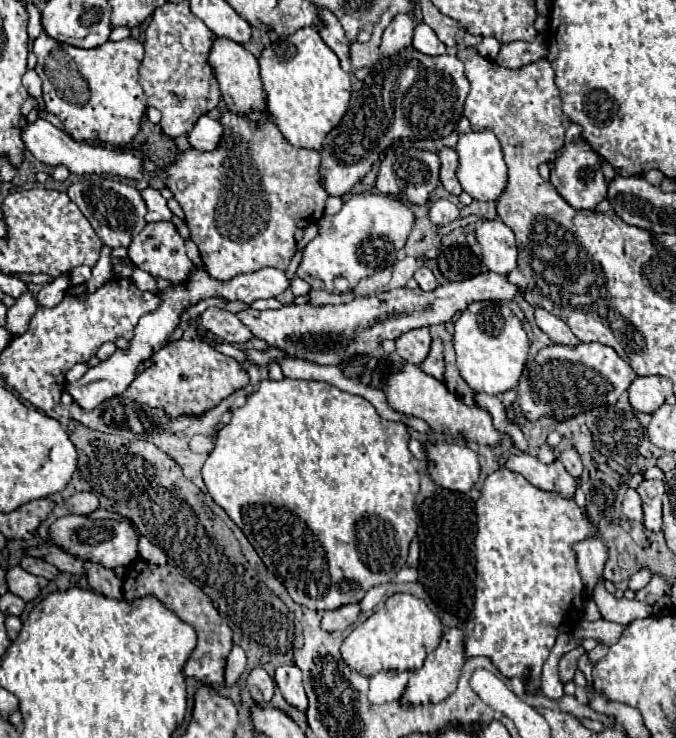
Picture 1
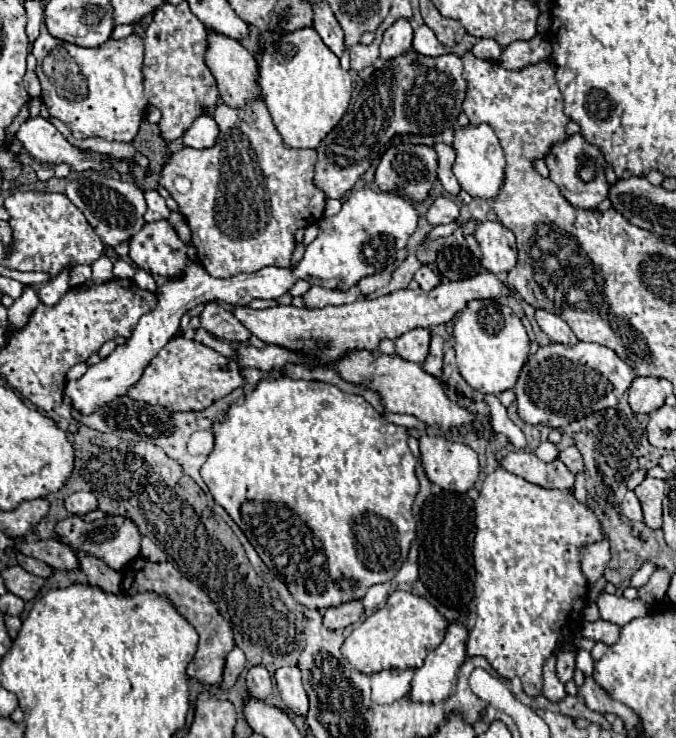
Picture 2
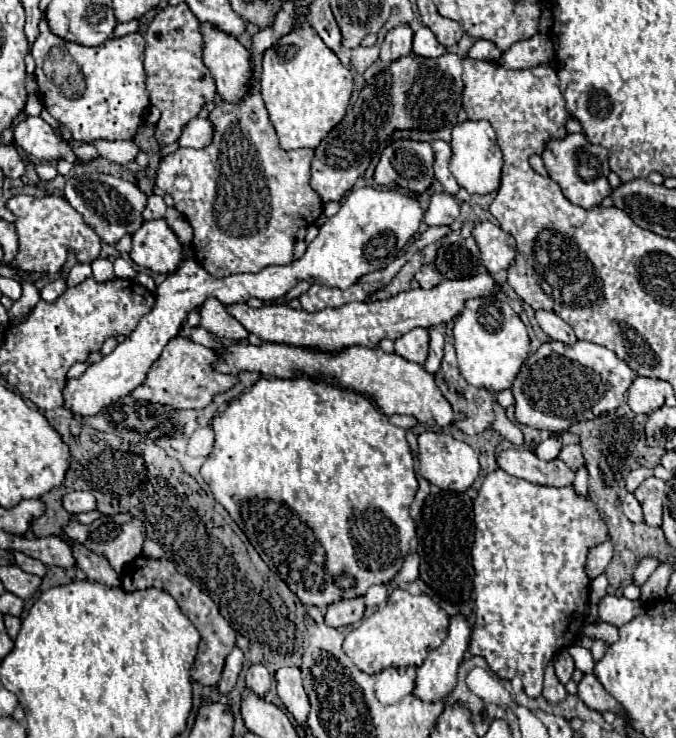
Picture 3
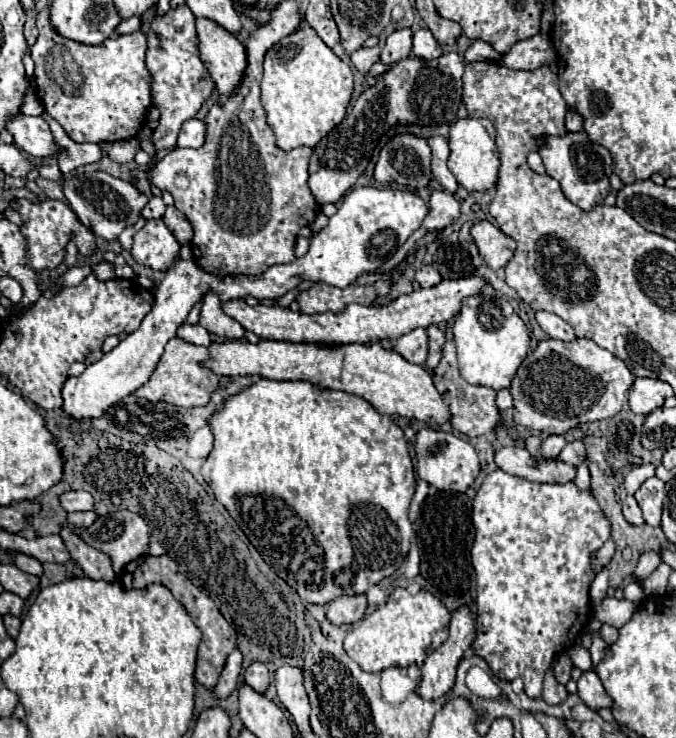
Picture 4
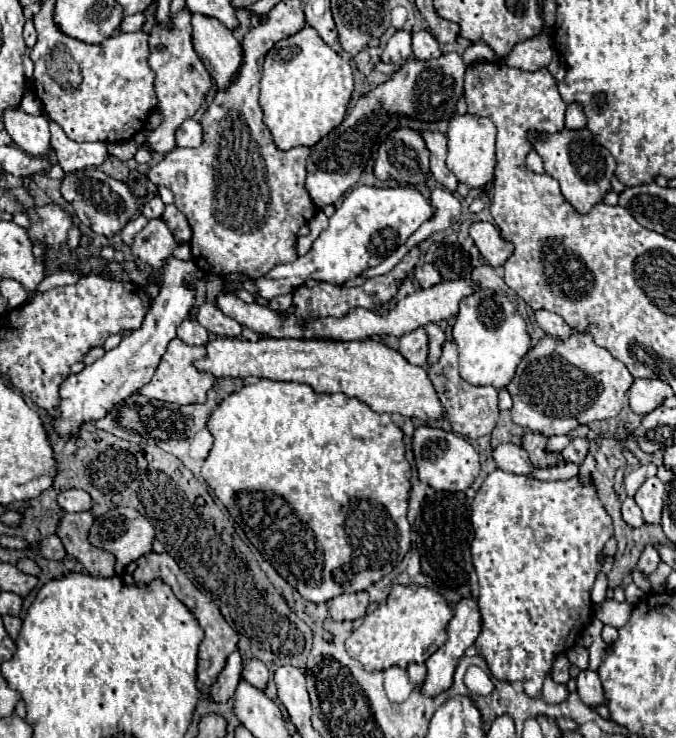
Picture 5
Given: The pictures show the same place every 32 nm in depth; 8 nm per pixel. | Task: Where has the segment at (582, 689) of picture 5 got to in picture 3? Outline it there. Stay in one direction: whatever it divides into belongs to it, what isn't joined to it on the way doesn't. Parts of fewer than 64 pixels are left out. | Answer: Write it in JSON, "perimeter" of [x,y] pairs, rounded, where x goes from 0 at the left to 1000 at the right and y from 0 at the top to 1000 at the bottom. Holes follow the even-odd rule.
{"perimeter":[[[864,913],[861,924],[855,927],[855,943],[864,949],[864,954],[882,965],[908,965],[926,970],[926,962],[891,932],[891,927],[882,921],[879,913]]]}

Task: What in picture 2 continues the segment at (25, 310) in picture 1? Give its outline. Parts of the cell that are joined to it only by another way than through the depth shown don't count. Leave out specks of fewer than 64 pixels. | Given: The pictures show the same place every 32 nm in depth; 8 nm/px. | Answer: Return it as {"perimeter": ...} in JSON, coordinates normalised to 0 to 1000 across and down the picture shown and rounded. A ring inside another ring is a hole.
{"perimeter":[[[38,388],[33,401],[12,417],[12,447],[33,447],[33,442],[38,442],[38,431],[44,431],[56,409],[56,398]]]}

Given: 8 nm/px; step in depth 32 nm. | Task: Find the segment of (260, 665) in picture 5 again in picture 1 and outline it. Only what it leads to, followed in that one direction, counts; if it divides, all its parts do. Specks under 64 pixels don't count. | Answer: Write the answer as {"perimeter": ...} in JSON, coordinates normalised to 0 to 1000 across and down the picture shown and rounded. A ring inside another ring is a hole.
{"perimeter":[[[376,905],[370,911],[370,916],[367,916],[367,935],[370,935],[370,940],[373,940],[379,954],[388,957],[388,954],[399,951],[402,943],[405,943],[405,932],[408,932],[408,927],[405,927],[405,921],[399,919],[399,913],[393,908]]]}

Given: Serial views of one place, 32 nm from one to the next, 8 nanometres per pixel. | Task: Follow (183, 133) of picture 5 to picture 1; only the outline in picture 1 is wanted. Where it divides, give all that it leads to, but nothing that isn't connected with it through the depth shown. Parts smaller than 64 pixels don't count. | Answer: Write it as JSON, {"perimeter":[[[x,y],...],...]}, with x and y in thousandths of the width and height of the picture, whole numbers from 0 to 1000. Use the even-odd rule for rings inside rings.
{"perimeter":[[[299,157],[290,171],[284,173],[284,179],[278,182],[278,192],[284,195],[284,201],[299,203],[299,206],[311,206],[322,201],[322,192],[328,187],[328,168],[311,157]]]}

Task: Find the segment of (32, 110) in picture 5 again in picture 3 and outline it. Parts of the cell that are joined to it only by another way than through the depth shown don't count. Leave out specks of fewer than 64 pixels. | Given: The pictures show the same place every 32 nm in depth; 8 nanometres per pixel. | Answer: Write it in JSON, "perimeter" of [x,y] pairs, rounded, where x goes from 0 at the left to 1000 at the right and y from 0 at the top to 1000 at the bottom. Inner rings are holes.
{"perimeter":[[[41,129],[36,150],[41,157],[58,157],[64,146],[64,140],[55,129]]]}

